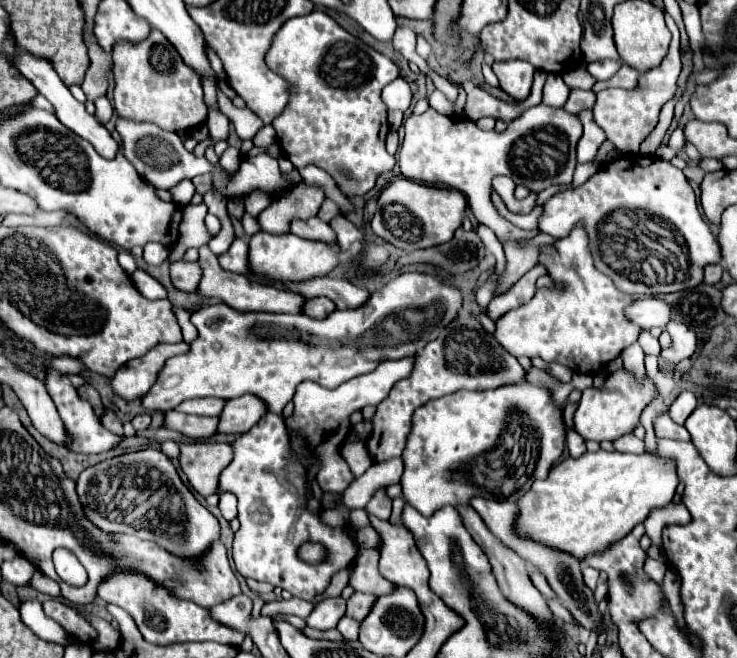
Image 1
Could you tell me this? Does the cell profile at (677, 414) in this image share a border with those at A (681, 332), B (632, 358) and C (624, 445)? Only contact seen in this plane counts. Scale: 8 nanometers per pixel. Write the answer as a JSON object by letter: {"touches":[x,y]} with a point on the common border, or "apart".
{"A":"apart","B":"apart","C":"apart"}

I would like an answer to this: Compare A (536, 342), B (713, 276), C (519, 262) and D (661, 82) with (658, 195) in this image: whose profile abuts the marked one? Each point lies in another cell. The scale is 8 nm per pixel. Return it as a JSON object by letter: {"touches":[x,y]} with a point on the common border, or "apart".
{"A":{"touches":[594,262]},"B":{"touches":[704,268]},"C":{"touches":[549,234]},"D":{"touches":[631,154]}}

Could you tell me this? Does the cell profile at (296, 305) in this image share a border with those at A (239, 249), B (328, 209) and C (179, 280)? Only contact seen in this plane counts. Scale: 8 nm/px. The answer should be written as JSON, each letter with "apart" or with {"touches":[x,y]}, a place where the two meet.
{"A":{"touches":[231,271]},"B":"apart","C":{"touches":[202,273]}}

